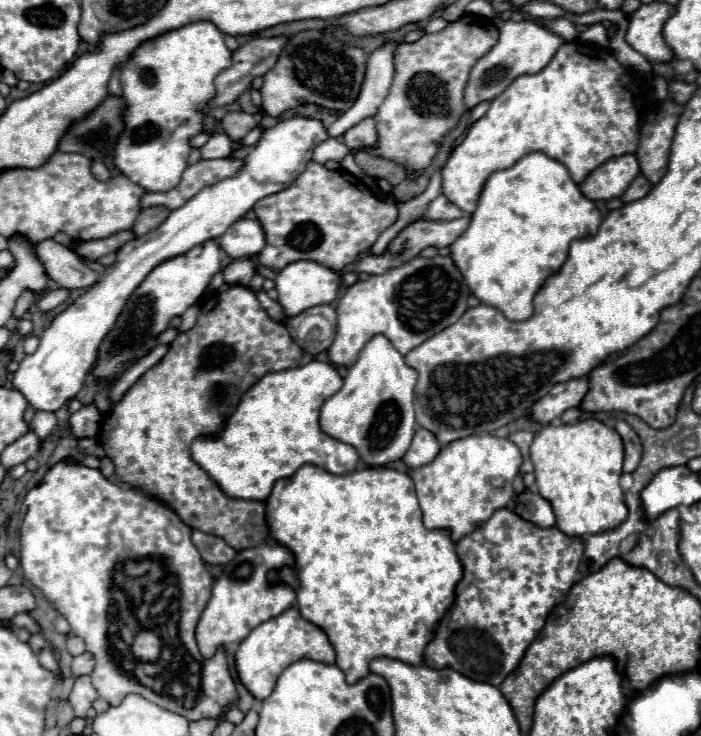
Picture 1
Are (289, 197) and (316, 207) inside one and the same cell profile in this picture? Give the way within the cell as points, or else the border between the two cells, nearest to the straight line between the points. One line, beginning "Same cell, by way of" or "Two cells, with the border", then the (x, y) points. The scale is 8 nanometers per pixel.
Same cell, by way of (297, 191)

